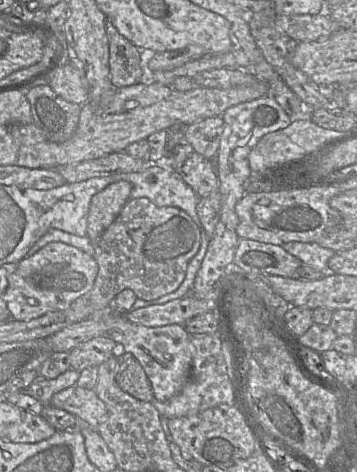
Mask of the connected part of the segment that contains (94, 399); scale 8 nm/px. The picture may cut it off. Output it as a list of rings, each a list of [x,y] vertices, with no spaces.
[[[76,385],[53,395],[50,405],[76,416],[81,426],[97,429],[107,420],[106,405],[95,391]]]

